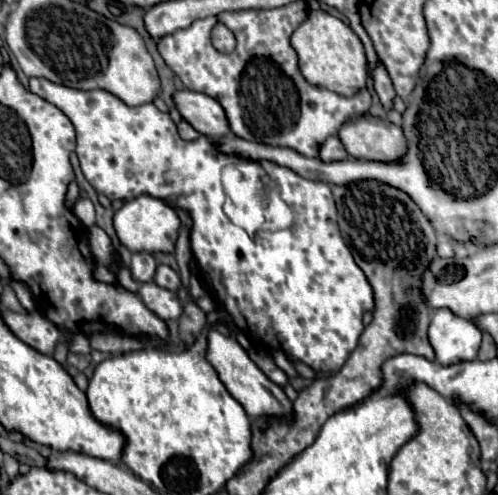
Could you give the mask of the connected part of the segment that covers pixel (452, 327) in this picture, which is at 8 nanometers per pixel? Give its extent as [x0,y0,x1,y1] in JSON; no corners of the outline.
[429,309,481,365]

